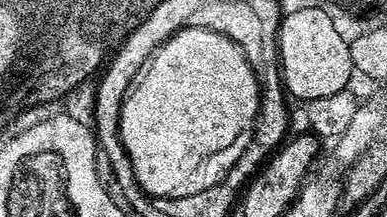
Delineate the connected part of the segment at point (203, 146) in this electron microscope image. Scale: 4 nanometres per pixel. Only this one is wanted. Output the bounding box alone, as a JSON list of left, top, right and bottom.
[121,27,260,199]

